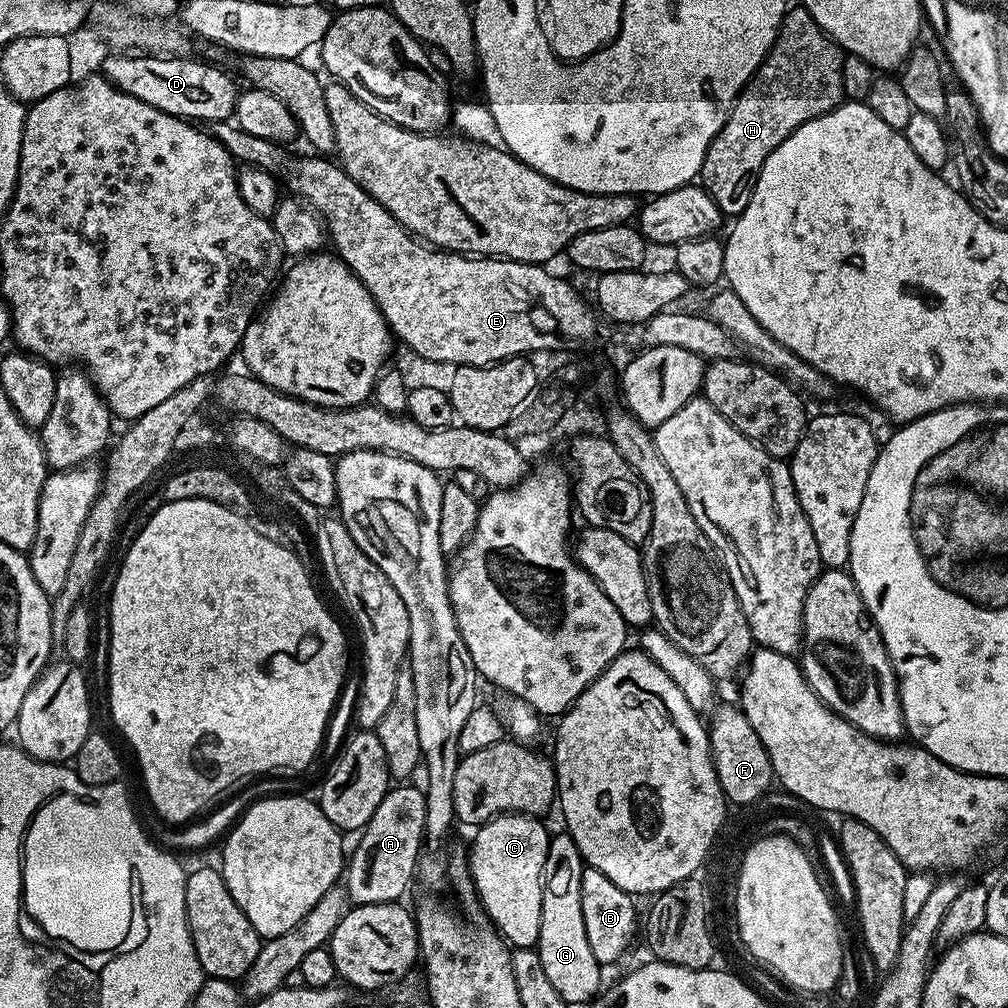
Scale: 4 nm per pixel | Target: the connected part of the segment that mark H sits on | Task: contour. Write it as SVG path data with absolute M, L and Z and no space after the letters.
M803 6L789 7L784 14L784 21L780 23L780 33L776 35L776 40L768 51L768 57L748 79L748 85L734 102L722 130L718 130L704 155L699 183L710 194L710 198L714 198L725 217L743 217L746 206L750 206L752 192L758 186L756 175L760 173L770 154L774 154L774 150L778 150L778 146L782 146L782 142L786 142L786 138L790 138L790 134L794 134L798 126L834 110L845 99L842 86L844 58L845 53L840 45L817 26Z

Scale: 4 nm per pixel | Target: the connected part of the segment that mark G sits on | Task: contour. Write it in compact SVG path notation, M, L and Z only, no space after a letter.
M567 830L553 835L546 850L546 866L544 867L544 889L542 890L542 926L538 934L536 952L542 958L542 966L550 977L550 982L558 994L570 1006L595 1001L601 995L600 972L602 966L594 958L594 950L590 950L590 941L586 938L586 922L582 922L582 874L586 865L574 838Z

